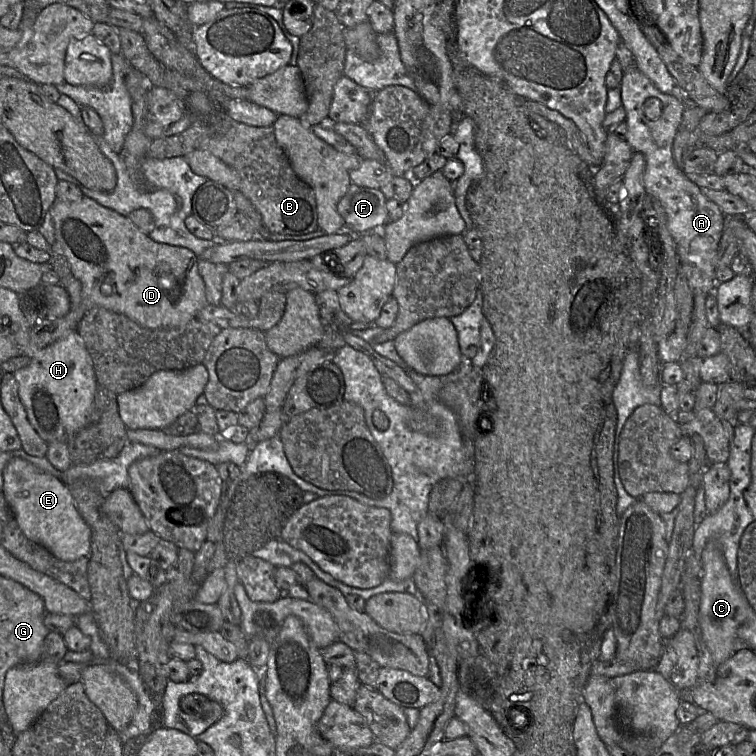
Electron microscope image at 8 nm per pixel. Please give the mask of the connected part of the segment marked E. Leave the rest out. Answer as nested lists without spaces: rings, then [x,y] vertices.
[[[13,457],[3,470],[3,493],[24,534],[44,546],[58,559],[75,561],[88,557],[91,531],[80,515],[70,487],[61,479],[20,457]]]

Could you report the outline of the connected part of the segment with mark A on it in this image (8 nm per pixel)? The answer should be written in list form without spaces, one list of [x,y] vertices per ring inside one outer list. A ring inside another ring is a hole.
[[[636,65],[623,71],[620,91],[622,107],[626,112],[626,142],[635,153],[642,153],[645,156],[645,190],[647,195],[655,197],[665,210],[667,227],[676,246],[679,272],[686,276],[693,295],[710,294],[717,286],[716,255],[726,216],[676,166],[673,157],[673,142],[686,106],[678,98],[661,92]],[[649,98],[657,98],[663,105],[663,113],[658,120],[649,120],[644,116],[644,103]]]

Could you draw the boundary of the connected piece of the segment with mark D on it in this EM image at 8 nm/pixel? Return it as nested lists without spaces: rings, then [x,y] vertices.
[[[83,197],[82,199],[74,202],[70,201],[56,201],[50,209],[52,219],[55,228],[55,239],[59,243],[65,258],[69,264],[71,273],[73,276],[81,282],[82,285],[82,299],[79,307],[71,306],[70,311],[60,318],[50,319],[46,318],[40,320],[36,323],[32,323],[30,328],[30,338],[27,347],[24,350],[23,355],[30,357],[31,359],[41,352],[43,349],[63,338],[65,335],[73,330],[76,330],[78,323],[80,322],[83,315],[92,307],[104,307],[108,310],[123,314],[129,319],[133,320],[137,324],[149,328],[149,329],[161,329],[161,328],[175,328],[180,327],[193,319],[197,319],[198,313],[204,308],[207,303],[206,293],[205,293],[205,283],[198,271],[198,257],[188,248],[173,246],[169,244],[163,244],[153,241],[149,235],[144,234],[140,231],[127,216],[123,216],[109,208],[106,208],[95,200],[88,197]]]

